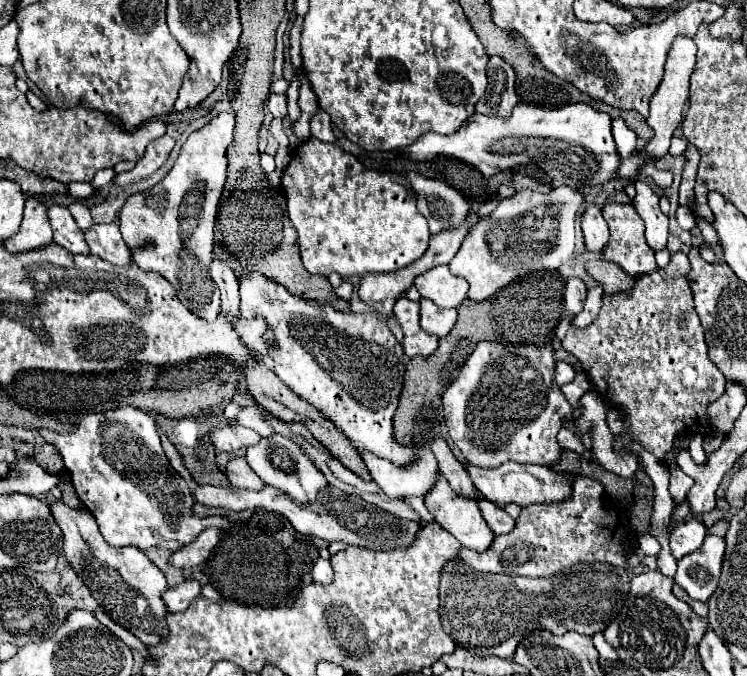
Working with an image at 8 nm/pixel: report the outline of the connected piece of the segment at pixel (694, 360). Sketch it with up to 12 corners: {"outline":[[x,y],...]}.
{"outline":[[688,256],[604,294],[564,350],[664,460],[710,432],[708,358]]}

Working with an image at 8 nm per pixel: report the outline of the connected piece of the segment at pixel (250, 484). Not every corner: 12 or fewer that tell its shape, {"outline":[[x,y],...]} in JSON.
{"outline":[[232,458],[224,476],[230,484],[260,490],[264,482],[244,458]]}

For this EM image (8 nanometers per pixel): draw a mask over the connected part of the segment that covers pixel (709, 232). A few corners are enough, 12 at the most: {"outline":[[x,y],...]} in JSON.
{"outline":[[696,220],[703,238],[712,246],[720,245],[716,231],[704,220]]}

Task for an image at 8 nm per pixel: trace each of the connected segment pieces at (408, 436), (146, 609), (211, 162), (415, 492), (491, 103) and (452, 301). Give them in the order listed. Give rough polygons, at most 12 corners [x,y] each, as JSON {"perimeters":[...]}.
{"perimeters":[[[534,272],[458,308],[428,358],[406,364],[394,438],[422,448],[442,394],[482,340],[552,342],[566,316],[558,272]],[[50,514],[62,554],[116,624],[144,644],[168,626],[160,568],[110,546],[92,514]],[[234,116],[192,132],[120,232],[208,320],[214,222]],[[358,448],[372,480],[388,496],[426,496],[440,476],[422,448],[396,466]],[[490,56],[476,112],[508,118],[518,104],[514,70]],[[436,266],[416,276],[422,298],[458,308],[468,282]]]}

